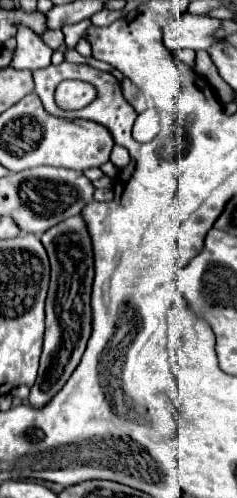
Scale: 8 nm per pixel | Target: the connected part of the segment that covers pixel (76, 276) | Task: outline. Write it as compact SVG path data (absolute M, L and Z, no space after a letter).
M81 214L71 216L57 226L49 228L41 242L51 260L51 284L45 306L45 342L39 364L39 376L29 394L29 404L33 408L43 408L51 402L51 396L63 388L71 372L77 368L87 340L91 336L91 284L93 284L93 244L87 232L87 222Z

